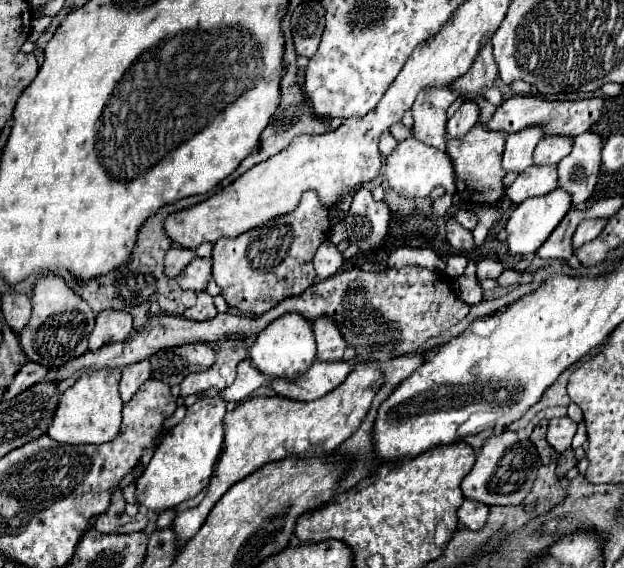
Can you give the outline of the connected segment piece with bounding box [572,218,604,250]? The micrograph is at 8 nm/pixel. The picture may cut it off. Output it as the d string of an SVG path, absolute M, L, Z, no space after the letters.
M596 218L596 220L586 220L578 226L578 232L572 238L572 248L578 250L580 246L584 246L586 242L594 240L604 228L604 218Z

